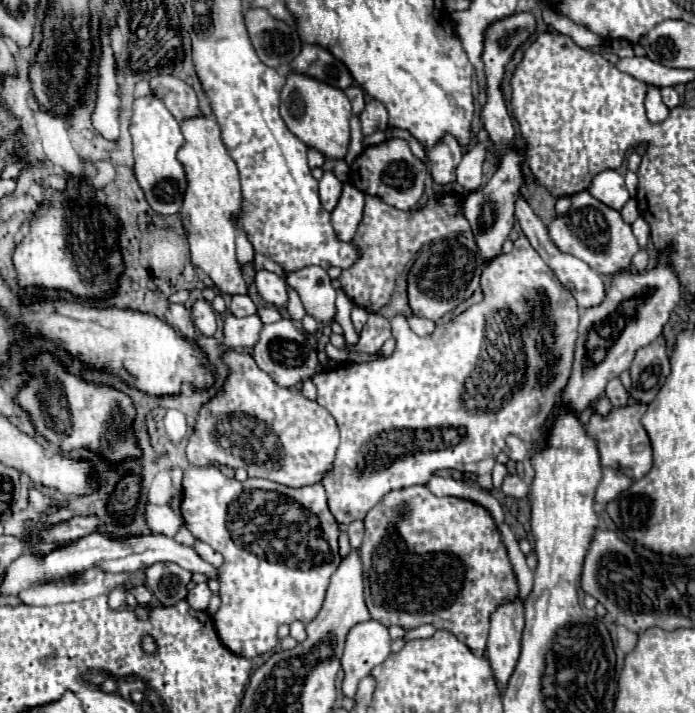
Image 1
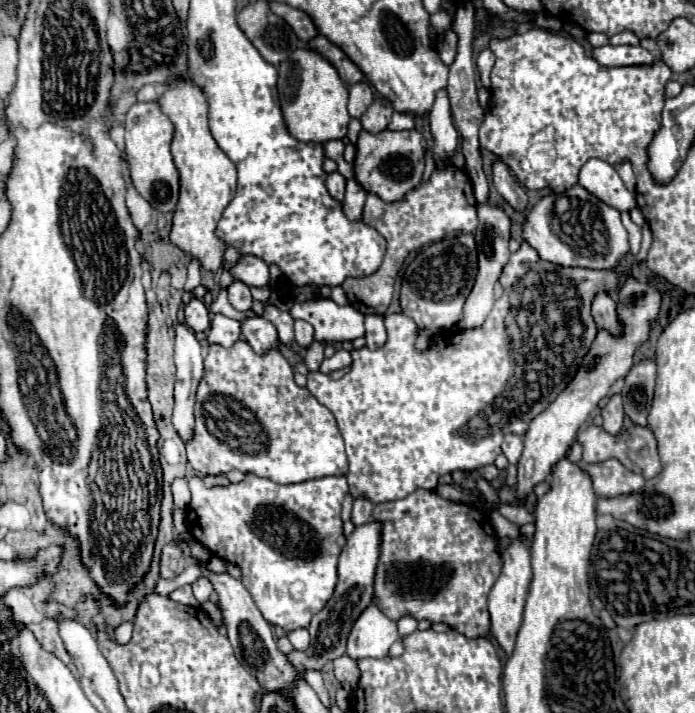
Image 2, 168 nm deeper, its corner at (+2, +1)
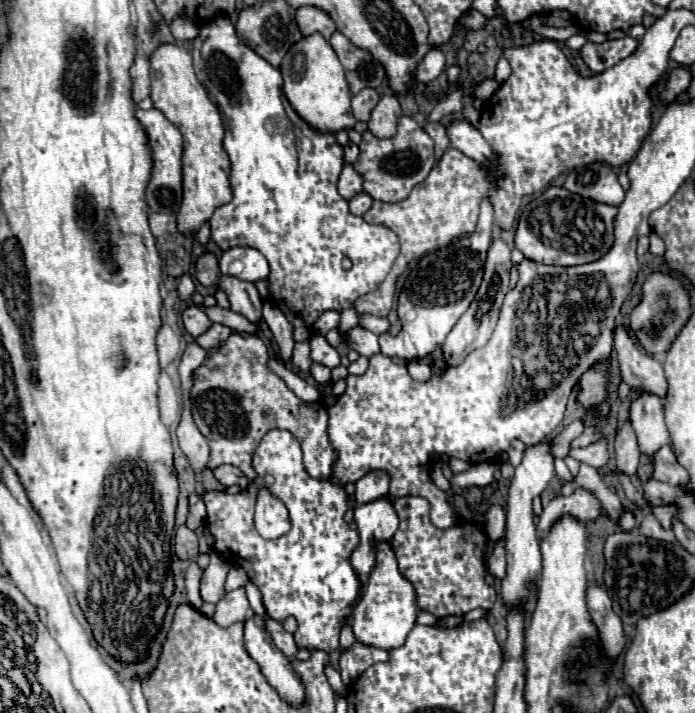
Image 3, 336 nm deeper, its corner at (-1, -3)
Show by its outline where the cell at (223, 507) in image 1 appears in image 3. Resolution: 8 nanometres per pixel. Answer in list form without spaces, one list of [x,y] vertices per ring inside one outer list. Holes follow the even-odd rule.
[[[271,430],[263,436],[263,440],[259,442],[255,450],[253,468],[257,470],[257,480],[249,484],[247,492],[239,492],[239,494],[207,492],[203,496],[205,506],[207,506],[207,528],[215,536],[215,552],[219,552],[219,556],[223,556],[223,560],[227,560],[233,566],[245,566],[245,562],[251,560],[251,582],[259,588],[263,596],[267,616],[277,622],[283,622],[287,616],[295,616],[299,622],[299,628],[293,636],[299,648],[323,650],[323,652],[337,650],[339,630],[351,618],[355,602],[363,588],[349,560],[353,550],[359,544],[359,534],[351,530],[349,524],[345,522],[345,512],[349,508],[347,494],[341,486],[329,480],[315,480],[307,476],[303,468],[303,452],[301,452],[299,440],[295,440],[295,436],[287,430]],[[259,488],[271,490],[289,508],[293,528],[289,534],[277,540],[261,538],[253,526],[255,496]]]

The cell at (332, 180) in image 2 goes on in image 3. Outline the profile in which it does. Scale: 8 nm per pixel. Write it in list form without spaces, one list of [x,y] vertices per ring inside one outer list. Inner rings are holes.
[[[345,164],[341,178],[339,178],[339,194],[345,200],[351,200],[359,192],[363,192],[363,178],[355,172],[355,168],[351,164]]]

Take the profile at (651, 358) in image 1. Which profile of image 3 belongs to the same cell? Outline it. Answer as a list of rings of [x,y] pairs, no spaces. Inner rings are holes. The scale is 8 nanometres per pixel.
[[[637,396],[637,400],[631,404],[631,426],[637,434],[639,448],[649,462],[661,446],[671,444],[671,436],[663,420],[663,402],[657,396]]]

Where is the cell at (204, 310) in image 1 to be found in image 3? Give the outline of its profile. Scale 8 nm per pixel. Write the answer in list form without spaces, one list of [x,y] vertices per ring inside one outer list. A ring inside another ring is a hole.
[[[191,304],[191,306],[183,312],[183,326],[185,326],[185,330],[187,330],[193,338],[199,336],[199,334],[203,334],[205,330],[209,330],[211,324],[213,324],[213,322],[207,318],[207,314],[203,312],[201,306]]]

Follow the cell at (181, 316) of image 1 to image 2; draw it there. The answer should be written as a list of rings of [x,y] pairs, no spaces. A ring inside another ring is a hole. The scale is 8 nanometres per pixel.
[[[176,324],[176,350],[174,350],[174,362],[176,362],[176,406],[172,424],[178,430],[180,438],[186,442],[192,432],[194,424],[194,398],[196,388],[202,378],[202,354],[200,344],[196,340],[194,330],[190,330],[184,324]]]

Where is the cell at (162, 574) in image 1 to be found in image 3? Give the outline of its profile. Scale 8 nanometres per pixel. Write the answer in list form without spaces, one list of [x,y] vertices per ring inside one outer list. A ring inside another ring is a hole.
[[[179,526],[175,532],[175,552],[181,560],[195,560],[199,554],[199,540],[197,534],[187,528],[187,526]]]

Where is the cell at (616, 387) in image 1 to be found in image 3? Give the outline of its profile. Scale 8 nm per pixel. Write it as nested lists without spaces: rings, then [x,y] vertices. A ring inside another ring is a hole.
[[[625,422],[621,426],[621,430],[615,436],[615,458],[617,458],[617,468],[625,474],[625,476],[633,476],[637,472],[639,466],[639,446],[637,446],[637,438],[635,432],[631,428],[629,422]]]

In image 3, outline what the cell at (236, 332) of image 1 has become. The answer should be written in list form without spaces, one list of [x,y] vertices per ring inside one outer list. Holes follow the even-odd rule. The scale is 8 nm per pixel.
[[[213,324],[205,334],[195,338],[195,344],[199,344],[203,350],[213,350],[217,348],[223,340],[227,340],[231,334],[231,328],[223,326],[223,324]]]

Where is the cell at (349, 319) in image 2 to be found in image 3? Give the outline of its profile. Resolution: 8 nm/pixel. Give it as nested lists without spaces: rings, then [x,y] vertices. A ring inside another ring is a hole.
[[[355,326],[355,328],[349,332],[349,338],[345,338],[345,340],[347,340],[347,344],[349,344],[353,350],[357,350],[361,356],[371,358],[371,356],[375,356],[375,354],[381,352],[377,334],[369,332],[369,330],[361,328],[361,326]]]

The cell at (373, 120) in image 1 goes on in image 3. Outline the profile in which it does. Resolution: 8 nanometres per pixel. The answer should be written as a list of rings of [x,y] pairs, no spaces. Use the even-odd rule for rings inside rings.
[[[383,96],[379,104],[373,108],[369,118],[369,130],[377,138],[391,138],[395,136],[397,120],[403,116],[403,110],[399,106],[399,100],[395,96]]]

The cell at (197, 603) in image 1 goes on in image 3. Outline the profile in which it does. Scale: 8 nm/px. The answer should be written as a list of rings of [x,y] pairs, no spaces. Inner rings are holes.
[[[211,554],[211,562],[203,572],[201,578],[201,598],[203,602],[217,604],[227,592],[225,592],[225,576],[229,572],[229,564],[217,554]]]

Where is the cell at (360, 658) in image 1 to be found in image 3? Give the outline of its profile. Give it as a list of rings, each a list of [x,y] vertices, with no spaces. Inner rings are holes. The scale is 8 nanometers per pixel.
[[[379,542],[375,546],[375,568],[369,574],[367,586],[351,618],[351,628],[355,632],[357,642],[365,646],[383,648],[383,650],[399,648],[403,646],[407,634],[415,626],[417,614],[419,614],[419,606],[417,606],[417,594],[415,594],[413,584],[399,572],[391,544]]]

